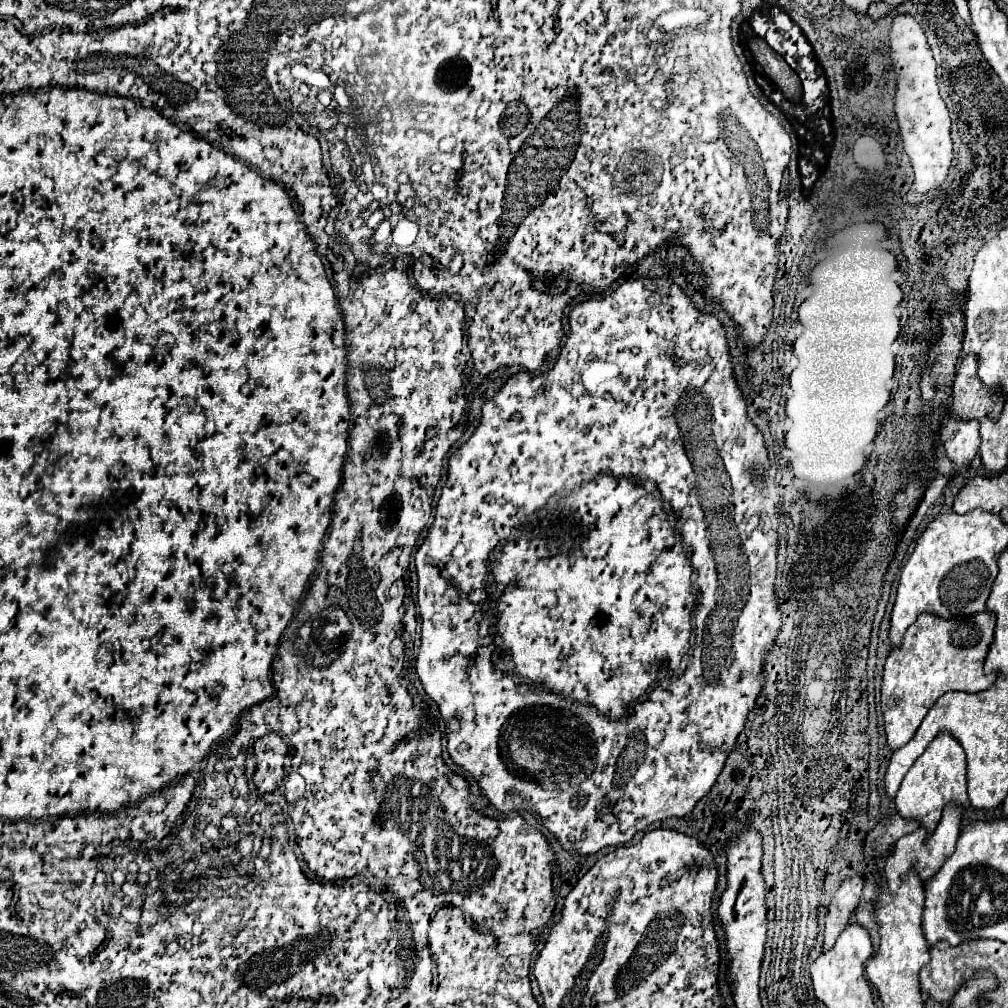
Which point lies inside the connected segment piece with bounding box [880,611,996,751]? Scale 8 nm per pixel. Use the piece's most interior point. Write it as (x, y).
(937, 656)

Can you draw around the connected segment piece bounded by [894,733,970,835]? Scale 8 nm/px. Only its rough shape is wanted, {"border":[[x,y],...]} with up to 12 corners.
{"border":[[940,733],[894,803],[930,835],[948,801],[970,807],[966,753]]}

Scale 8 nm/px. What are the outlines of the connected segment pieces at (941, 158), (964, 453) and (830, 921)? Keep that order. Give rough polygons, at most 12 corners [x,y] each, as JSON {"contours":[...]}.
{"contours":[[[910,15],[890,31],[894,111],[918,195],[954,159],[950,111],[926,35]],[[946,421],[940,439],[948,459],[968,467],[978,455],[978,421]],[[862,877],[836,891],[824,925],[824,949],[832,949],[850,923]]]}

